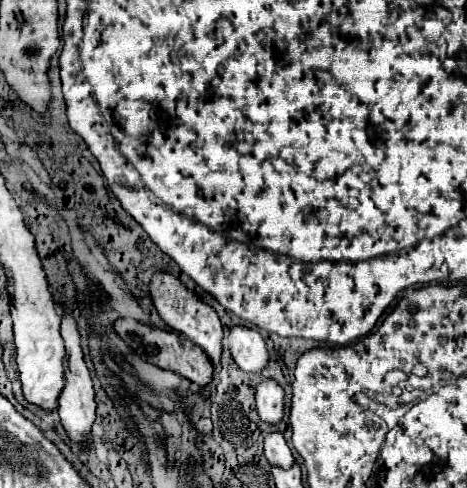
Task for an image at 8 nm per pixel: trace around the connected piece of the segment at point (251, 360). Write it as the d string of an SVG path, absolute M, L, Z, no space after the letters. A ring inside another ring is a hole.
M231 327L229 347L231 347L231 355L241 371L255 375L267 367L267 361L269 361L267 345L255 329Z

